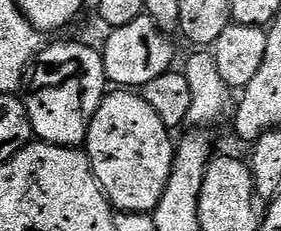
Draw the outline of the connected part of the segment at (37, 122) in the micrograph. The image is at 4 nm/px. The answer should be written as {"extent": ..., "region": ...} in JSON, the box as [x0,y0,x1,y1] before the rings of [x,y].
{"extent":[24,40,107,145],"region":[[[77,40],[46,43],[37,53],[27,76],[29,93],[24,93],[25,109],[29,111],[33,135],[46,144],[84,145],[91,118],[107,95],[105,67],[100,51]]]}

